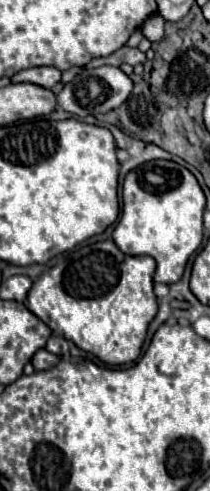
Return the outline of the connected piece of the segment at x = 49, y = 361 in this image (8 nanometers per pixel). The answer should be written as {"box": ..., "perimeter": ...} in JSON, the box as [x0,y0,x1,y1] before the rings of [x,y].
{"box":[32,349,58,371],"perimeter":[[[38,349],[38,351],[34,353],[34,357],[32,357],[32,365],[34,365],[36,371],[40,371],[40,369],[50,369],[56,361],[58,361],[58,357],[52,355],[52,353],[48,353],[46,349]]]}

